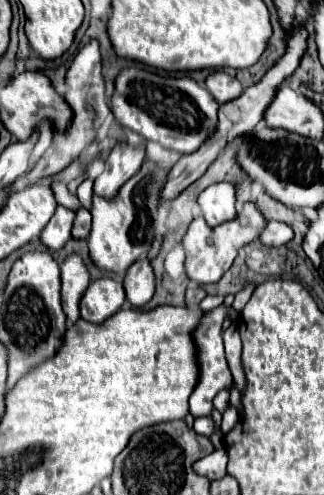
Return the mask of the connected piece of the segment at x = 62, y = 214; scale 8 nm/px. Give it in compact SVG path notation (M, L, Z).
M58 205L56 213L50 219L50 223L44 227L44 231L38 237L40 243L46 245L50 251L62 249L66 245L66 241L70 239L72 221L74 221L74 211Z

